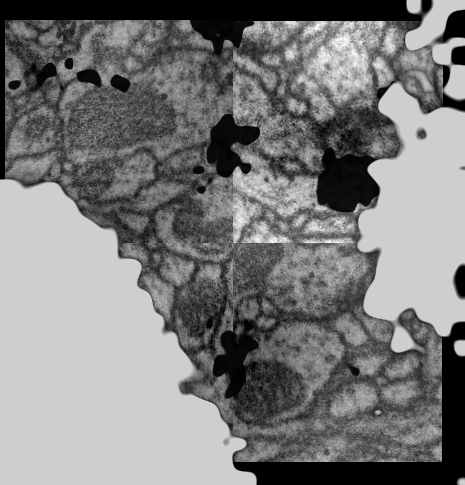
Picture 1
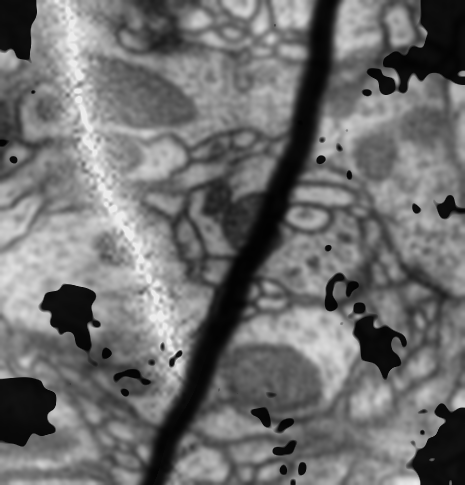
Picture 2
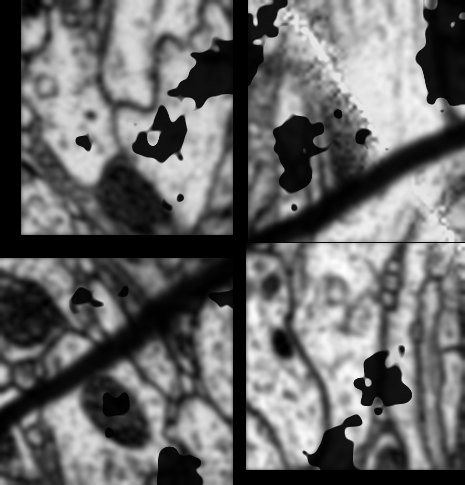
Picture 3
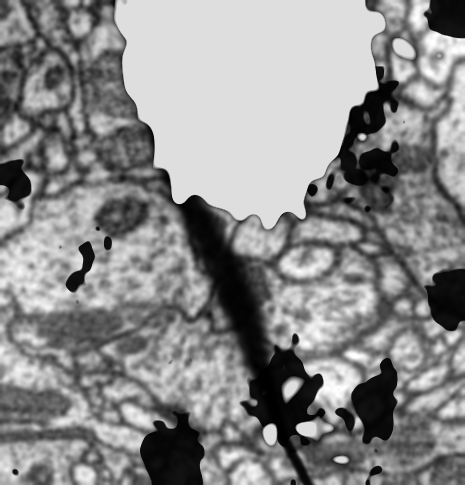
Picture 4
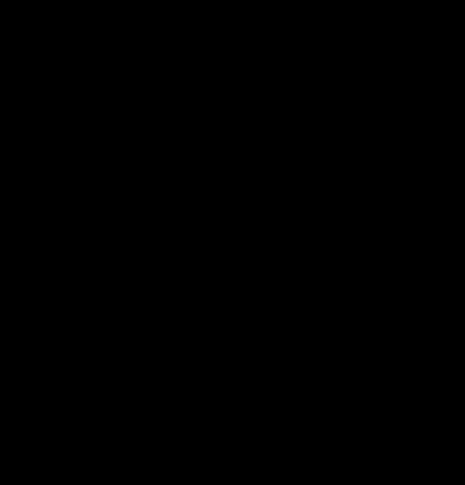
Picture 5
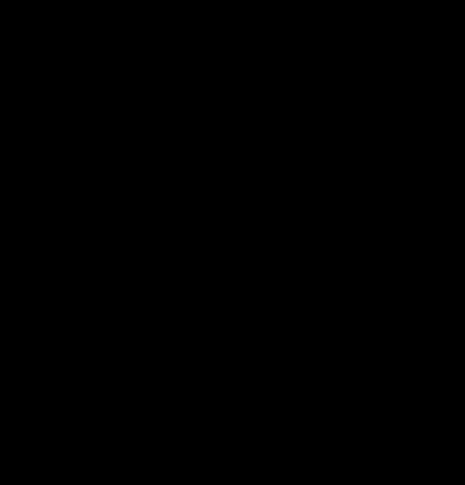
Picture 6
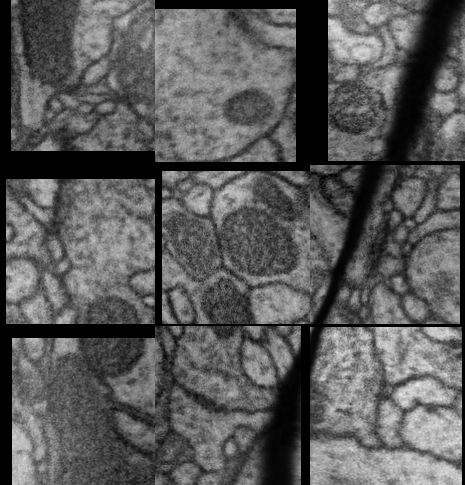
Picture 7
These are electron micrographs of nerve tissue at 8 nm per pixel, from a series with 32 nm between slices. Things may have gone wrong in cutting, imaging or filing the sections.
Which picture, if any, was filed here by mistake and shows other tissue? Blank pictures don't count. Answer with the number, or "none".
3

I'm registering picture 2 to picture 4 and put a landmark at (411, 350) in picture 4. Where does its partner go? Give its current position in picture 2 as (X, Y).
(396, 321)

